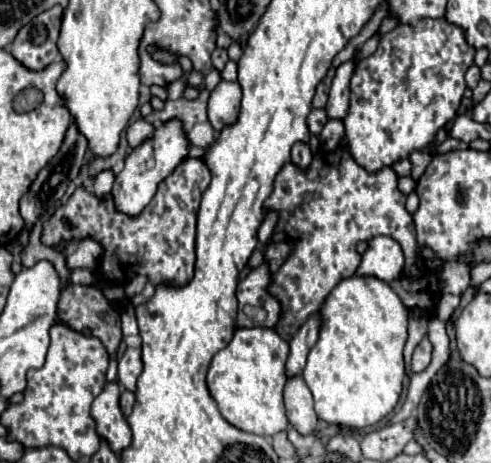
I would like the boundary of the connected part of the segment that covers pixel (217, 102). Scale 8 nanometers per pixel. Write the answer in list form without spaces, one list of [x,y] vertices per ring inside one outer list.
[[[222,80],[216,86],[216,90],[212,90],[208,102],[208,120],[216,132],[238,120],[240,100],[242,100],[242,90],[238,82]]]

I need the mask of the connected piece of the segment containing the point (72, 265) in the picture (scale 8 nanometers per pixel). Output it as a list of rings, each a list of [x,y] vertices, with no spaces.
[[[80,240],[72,248],[64,250],[66,266],[70,270],[76,270],[76,268],[96,268],[100,254],[102,254],[102,246],[98,242],[94,242],[94,240]]]

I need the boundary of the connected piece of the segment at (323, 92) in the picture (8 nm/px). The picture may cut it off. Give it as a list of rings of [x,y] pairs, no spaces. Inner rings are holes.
[[[320,82],[318,88],[316,88],[312,106],[314,106],[314,108],[324,108],[324,106],[326,106],[326,100],[328,100],[328,86],[326,86],[324,82]]]

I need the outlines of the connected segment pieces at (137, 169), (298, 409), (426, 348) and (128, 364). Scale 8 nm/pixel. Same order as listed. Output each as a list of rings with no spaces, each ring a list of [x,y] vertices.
[[[164,122],[154,130],[154,136],[144,140],[140,146],[136,146],[124,160],[122,172],[116,176],[116,182],[112,186],[112,196],[116,202],[116,208],[124,214],[138,216],[144,206],[152,200],[156,194],[158,184],[172,174],[172,170],[188,156],[190,142],[186,132],[182,130],[182,122]]]
[[[296,376],[286,382],[284,386],[284,404],[286,404],[286,416],[290,424],[300,434],[312,434],[318,422],[318,416],[314,412],[314,400],[306,386],[306,382]]]
[[[424,338],[424,340],[416,346],[416,350],[414,350],[414,354],[412,354],[412,372],[416,374],[416,372],[426,370],[428,364],[430,364],[430,360],[432,360],[432,344],[430,344],[428,338]]]
[[[126,348],[122,358],[118,360],[118,382],[134,392],[136,390],[136,380],[142,372],[142,358],[140,358],[140,348]]]

